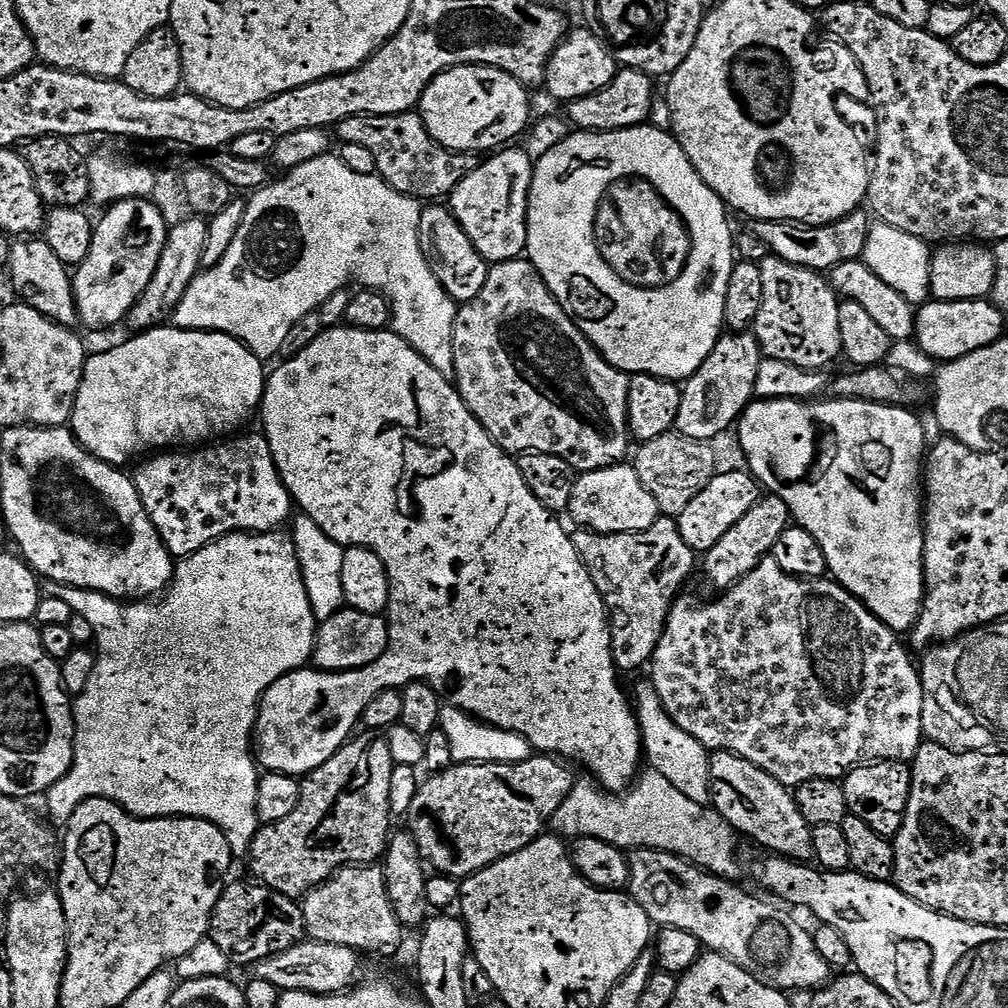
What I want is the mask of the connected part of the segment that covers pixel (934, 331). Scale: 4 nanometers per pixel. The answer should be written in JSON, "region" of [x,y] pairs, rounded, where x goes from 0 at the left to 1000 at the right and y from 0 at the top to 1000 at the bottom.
{"region":[[[922,297],[912,303],[909,311],[908,340],[929,359],[949,357],[972,345],[981,345],[997,332],[997,311],[983,297],[930,298]]]}

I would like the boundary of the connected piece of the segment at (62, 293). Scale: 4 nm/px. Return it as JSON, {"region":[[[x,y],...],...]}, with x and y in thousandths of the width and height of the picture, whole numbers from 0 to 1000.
{"region":[[[24,236],[13,241],[11,270],[12,282],[20,289],[19,297],[23,301],[29,302],[31,306],[42,312],[46,312],[46,315],[50,315],[55,321],[60,321],[63,325],[74,326],[76,324],[75,320],[77,322],[80,320],[81,316],[79,314],[79,305],[75,300],[72,271],[69,269],[68,263],[63,262],[62,256],[58,256],[58,252],[54,252],[54,248],[50,248],[47,238],[43,236]]]}

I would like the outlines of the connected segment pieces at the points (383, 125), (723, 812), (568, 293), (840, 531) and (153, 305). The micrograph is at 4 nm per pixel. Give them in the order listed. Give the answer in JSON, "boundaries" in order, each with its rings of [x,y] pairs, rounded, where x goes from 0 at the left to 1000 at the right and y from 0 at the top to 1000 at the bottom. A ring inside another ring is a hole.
{"boundaries":[[[[416,110],[374,115],[345,115],[332,124],[332,134],[340,142],[363,145],[375,160],[373,170],[392,190],[407,194],[414,200],[437,200],[447,195],[448,189],[466,173],[474,162],[471,154],[463,151],[445,151],[434,141],[421,123]]],[[[706,746],[704,750],[704,768],[706,769],[706,798],[714,811],[724,818],[731,826],[743,829],[751,833],[761,844],[773,847],[781,852],[791,855],[802,855],[807,852],[806,847],[806,818],[796,812],[796,804],[792,804],[789,789],[779,782],[769,770],[760,764],[748,760],[740,752],[730,750],[726,746]]],[[[636,125],[633,127],[618,127],[612,131],[588,131],[586,129],[571,129],[560,140],[554,141],[544,153],[531,160],[528,168],[528,188],[524,197],[524,244],[523,257],[534,268],[534,272],[542,280],[549,296],[558,303],[564,313],[570,315],[571,322],[580,335],[600,353],[605,360],[617,369],[624,371],[638,371],[641,373],[655,373],[658,377],[678,379],[700,359],[704,347],[712,340],[716,332],[718,320],[718,305],[720,304],[720,284],[724,284],[724,272],[728,261],[728,229],[722,223],[723,207],[712,191],[704,188],[700,181],[688,169],[683,160],[683,154],[675,147],[670,134],[660,128],[650,125]],[[639,202],[671,202],[675,210],[667,210],[667,206],[639,206]],[[635,210],[659,210],[659,214],[651,214],[651,218],[671,218],[671,214],[679,214],[683,222],[675,230],[687,230],[690,234],[690,250],[687,250],[687,262],[683,262],[683,270],[679,270],[679,278],[671,278],[667,286],[659,286],[659,290],[635,290],[635,286],[623,286],[623,282],[615,282],[615,274],[595,258],[595,250],[591,250],[591,226],[595,226],[595,214],[607,214],[607,218],[635,218]]],[[[832,395],[811,396],[809,399],[799,399],[796,397],[763,397],[760,405],[762,409],[758,409],[754,413],[754,421],[750,421],[746,425],[746,429],[750,433],[738,433],[734,437],[734,444],[742,451],[741,467],[745,468],[755,481],[763,489],[769,490],[776,494],[776,498],[780,498],[785,515],[789,517],[795,524],[799,524],[804,531],[812,538],[812,542],[815,542],[815,550],[819,550],[819,558],[821,559],[821,567],[827,572],[830,579],[834,579],[840,587],[850,591],[854,597],[859,600],[864,607],[876,617],[880,623],[885,624],[890,629],[897,629],[908,620],[909,614],[912,613],[917,602],[917,521],[915,519],[915,457],[919,452],[919,440],[917,444],[917,425],[913,422],[913,417],[908,413],[908,408],[902,407],[897,403],[886,403],[883,401],[864,401],[861,397],[834,397]]],[[[189,216],[180,222],[172,221],[167,231],[167,240],[163,245],[163,255],[159,258],[157,268],[145,284],[145,288],[137,296],[137,300],[127,309],[125,321],[135,325],[131,327],[146,327],[162,322],[163,317],[172,313],[176,304],[181,300],[185,288],[192,280],[192,276],[200,266],[200,252],[204,244],[206,231],[206,218],[202,216]]]]}

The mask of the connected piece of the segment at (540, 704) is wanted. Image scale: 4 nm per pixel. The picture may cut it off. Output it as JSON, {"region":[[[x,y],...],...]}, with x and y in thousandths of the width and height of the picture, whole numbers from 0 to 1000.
{"region":[[[344,323],[327,325],[312,335],[312,339],[304,343],[304,347],[283,356],[281,360],[271,373],[269,370],[265,374],[260,398],[260,431],[266,436],[280,478],[290,491],[293,503],[301,511],[315,518],[315,522],[319,522],[321,529],[331,534],[331,538],[366,544],[377,551],[387,573],[389,596],[386,597],[383,608],[387,620],[385,643],[370,659],[353,663],[350,667],[322,667],[313,661],[303,661],[295,667],[276,673],[272,681],[264,684],[258,693],[258,705],[254,707],[252,727],[252,734],[256,739],[257,761],[295,772],[305,770],[345,737],[354,725],[353,718],[355,722],[358,717],[363,700],[371,692],[375,692],[377,687],[388,683],[400,685],[410,677],[424,677],[441,695],[455,700],[473,714],[520,730],[533,747],[551,748],[556,752],[568,750],[569,753],[576,754],[602,785],[615,788],[626,782],[636,769],[635,753],[640,753],[641,745],[632,707],[628,699],[627,702],[623,699],[622,688],[615,684],[616,672],[607,652],[605,604],[599,596],[599,590],[573,550],[564,525],[560,525],[552,517],[555,515],[550,509],[542,506],[542,502],[538,502],[538,498],[534,498],[534,494],[526,490],[526,482],[522,482],[518,474],[515,459],[505,449],[497,446],[492,441],[492,436],[478,424],[474,415],[470,415],[470,411],[460,402],[460,396],[452,388],[449,378],[431,367],[431,363],[427,363],[427,359],[423,359],[419,351],[415,351],[388,327],[368,329]]]}

